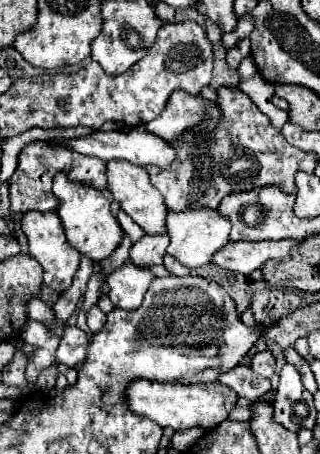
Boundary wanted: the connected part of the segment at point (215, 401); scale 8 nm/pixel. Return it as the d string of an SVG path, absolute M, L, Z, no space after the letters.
M146 379L134 381L128 391L128 409L150 417L162 427L170 427L174 431L202 427L202 429L214 429L222 421L228 419L230 411L238 403L238 393L234 395L226 385L222 383L196 383L196 385L180 385L180 383L152 383Z

